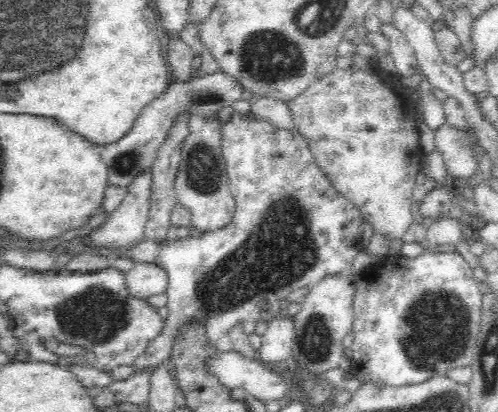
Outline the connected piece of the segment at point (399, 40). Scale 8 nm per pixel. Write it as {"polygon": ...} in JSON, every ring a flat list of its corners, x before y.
{"polygon":[[394,22,379,23,379,32,389,41,390,55,394,59,397,75,411,75,416,73,417,58,409,46,407,38,402,31,395,27]]}

